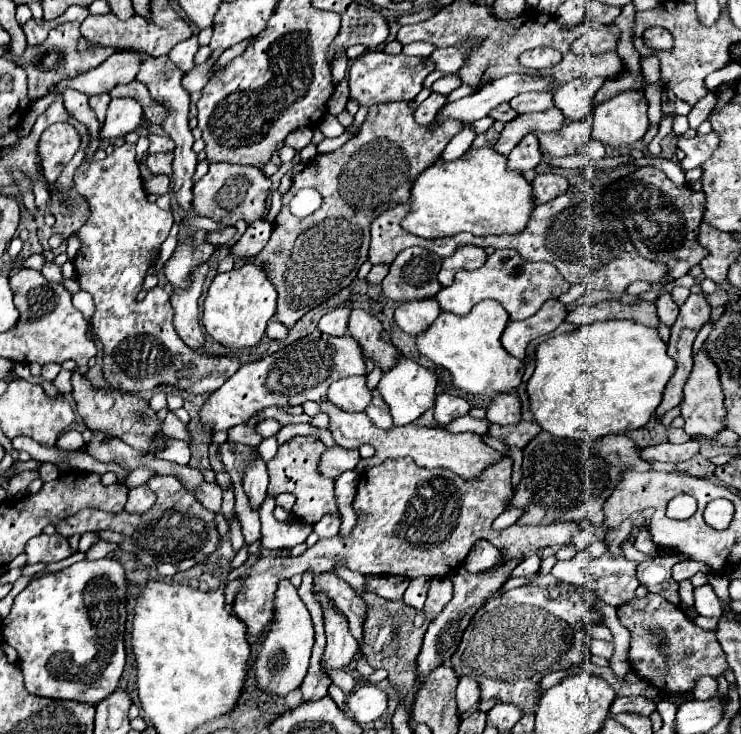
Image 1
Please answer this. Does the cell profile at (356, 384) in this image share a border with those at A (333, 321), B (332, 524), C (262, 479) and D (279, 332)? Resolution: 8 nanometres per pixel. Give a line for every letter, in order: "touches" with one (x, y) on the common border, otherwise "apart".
A: apart
B: apart
C: apart
D: apart

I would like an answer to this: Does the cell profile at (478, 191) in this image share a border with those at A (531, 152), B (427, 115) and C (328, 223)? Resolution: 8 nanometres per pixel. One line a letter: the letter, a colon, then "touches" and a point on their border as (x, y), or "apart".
A: touches (510, 168)
B: apart
C: touches (418, 175)

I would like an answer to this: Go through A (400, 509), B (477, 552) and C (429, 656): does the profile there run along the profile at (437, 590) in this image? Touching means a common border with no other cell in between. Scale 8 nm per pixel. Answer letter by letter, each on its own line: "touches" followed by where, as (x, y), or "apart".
A: touches (438, 578)
B: apart
C: touches (450, 598)

